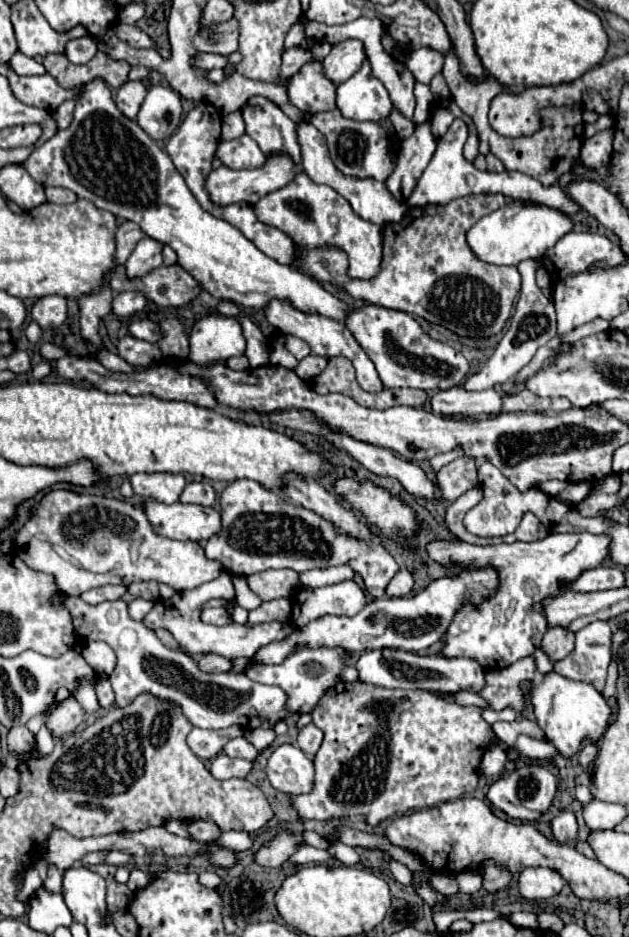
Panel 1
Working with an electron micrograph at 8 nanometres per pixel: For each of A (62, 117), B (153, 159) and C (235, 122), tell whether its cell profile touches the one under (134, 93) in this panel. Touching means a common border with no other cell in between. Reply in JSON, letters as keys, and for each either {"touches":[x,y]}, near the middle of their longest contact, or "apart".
{"A":"apart","B":{"touches":[120,110]},"C":"apart"}

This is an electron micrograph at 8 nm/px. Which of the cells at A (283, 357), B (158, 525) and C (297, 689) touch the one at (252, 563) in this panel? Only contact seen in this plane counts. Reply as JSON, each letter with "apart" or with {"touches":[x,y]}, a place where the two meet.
{"A":"apart","B":{"touches":[220,524]},"C":"apart"}

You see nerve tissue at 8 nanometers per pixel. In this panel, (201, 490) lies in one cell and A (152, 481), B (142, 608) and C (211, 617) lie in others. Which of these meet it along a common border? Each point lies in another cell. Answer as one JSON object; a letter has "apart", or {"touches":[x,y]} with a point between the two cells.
{"A":{"touches":[181,491]},"B":"apart","C":"apart"}

